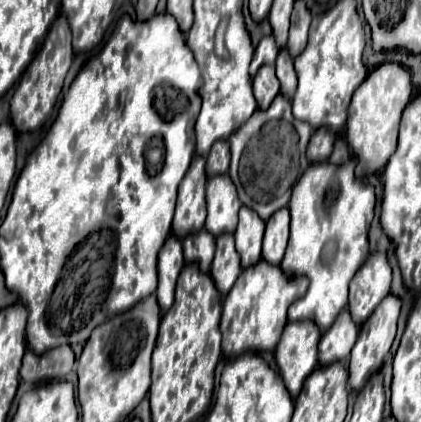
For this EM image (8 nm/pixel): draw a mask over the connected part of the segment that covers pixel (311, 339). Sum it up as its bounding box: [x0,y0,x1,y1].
[275,319,321,395]

